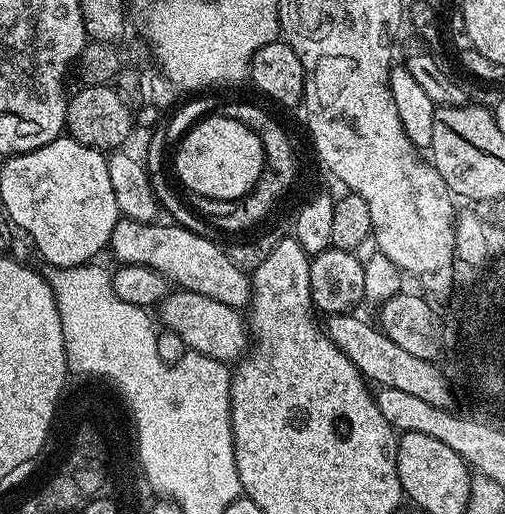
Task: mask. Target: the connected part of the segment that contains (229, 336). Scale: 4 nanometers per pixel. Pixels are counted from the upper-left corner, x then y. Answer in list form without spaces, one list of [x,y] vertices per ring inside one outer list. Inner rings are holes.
[[[176,288],[159,303],[159,310],[163,325],[177,333],[189,351],[205,354],[225,364],[235,363],[245,353],[250,331],[245,315],[237,307],[227,306],[222,300],[202,296],[193,290]]]

